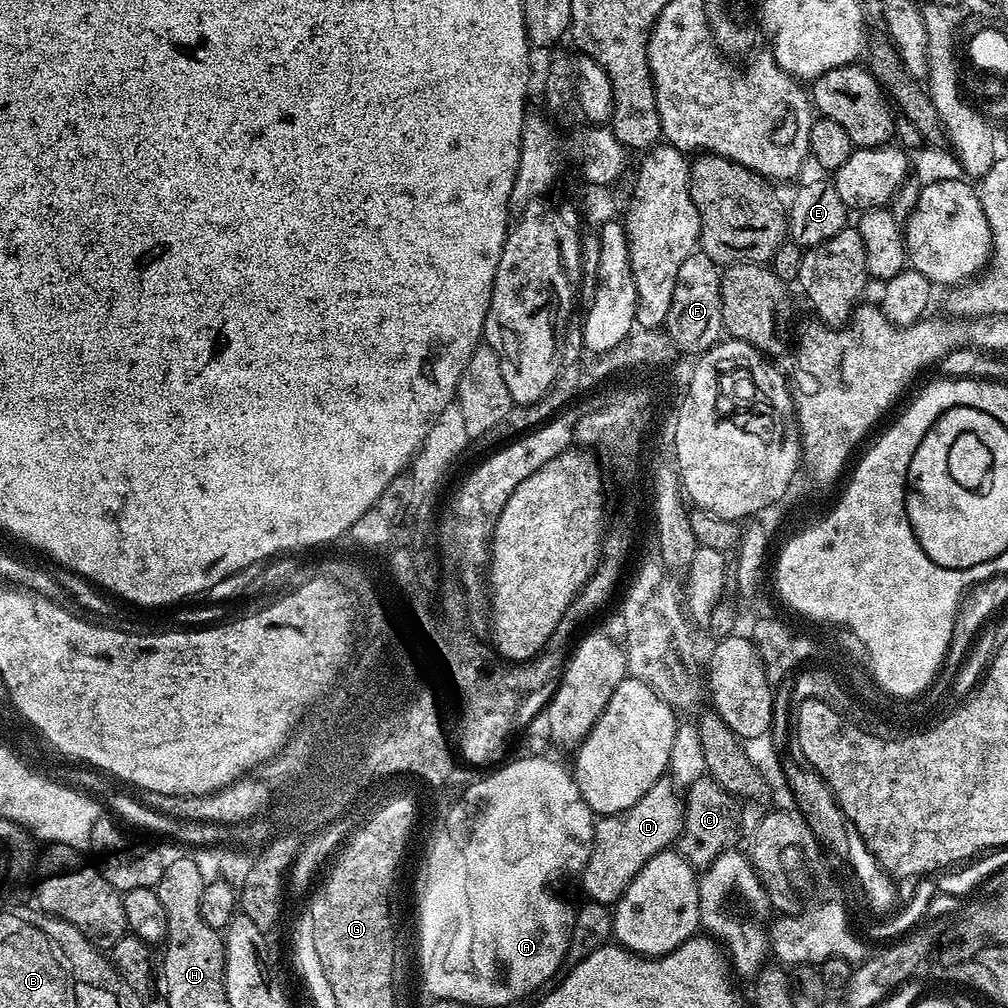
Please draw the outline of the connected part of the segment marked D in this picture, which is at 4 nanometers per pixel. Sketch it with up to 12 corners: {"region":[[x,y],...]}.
{"region":[[662,778],[634,806],[596,820],[578,876],[615,905],[679,841],[684,801]]}

